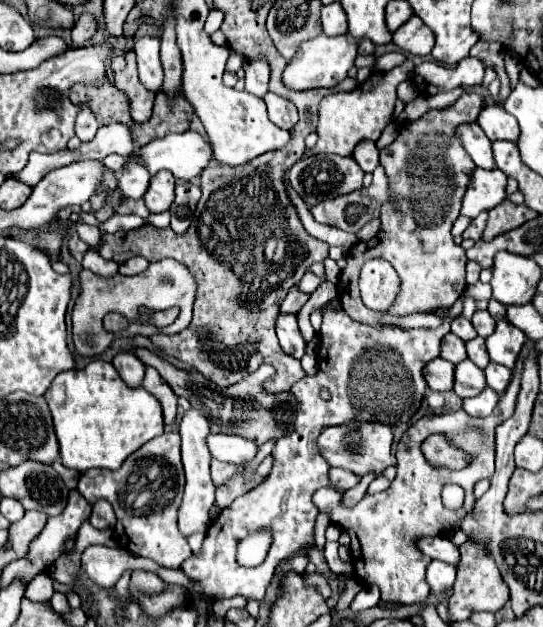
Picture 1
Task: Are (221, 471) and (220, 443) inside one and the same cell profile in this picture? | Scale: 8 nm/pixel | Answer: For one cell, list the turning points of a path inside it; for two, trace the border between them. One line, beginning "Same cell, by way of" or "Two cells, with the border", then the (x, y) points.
Two cells, with the border (211, 457), (221, 460), (222, 462), (229, 462), (238, 465), (239, 467)

